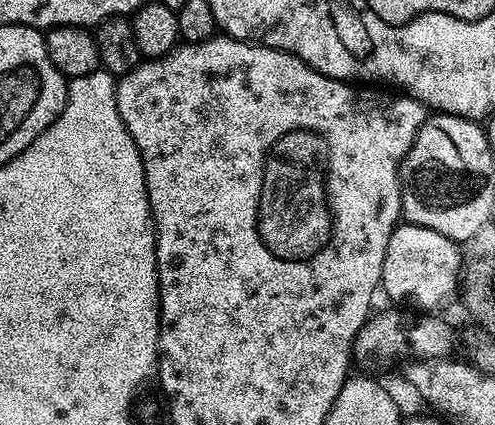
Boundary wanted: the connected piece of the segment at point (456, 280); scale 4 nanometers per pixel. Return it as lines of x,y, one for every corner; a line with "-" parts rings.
411,224
397,225
395,232
390,236
390,244
386,244
386,256
382,260
382,276
380,286
382,294
389,298
389,303
400,304
405,298
408,302
417,302
424,306
425,311
435,311
435,306
448,302
452,293
457,293
462,282
462,250
457,243
450,241
442,232
434,232
430,228
422,228

